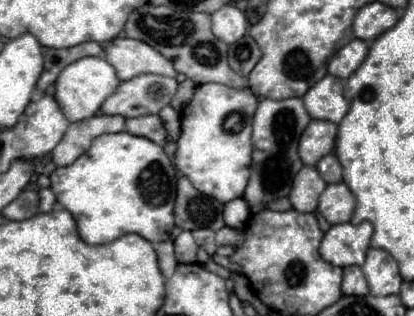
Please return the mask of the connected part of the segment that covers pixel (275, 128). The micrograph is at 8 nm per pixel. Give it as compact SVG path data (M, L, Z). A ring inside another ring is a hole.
M263 98L253 116L253 164L251 178L243 192L243 200L249 204L251 214L261 212L269 202L279 200L289 194L293 176L303 168L303 162L297 154L297 144L301 132L309 124L311 116L305 112L301 98L289 100L269 100Z

